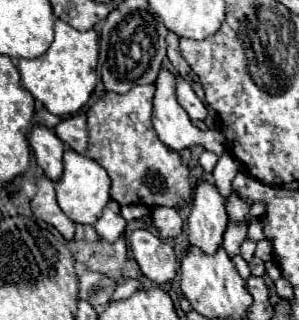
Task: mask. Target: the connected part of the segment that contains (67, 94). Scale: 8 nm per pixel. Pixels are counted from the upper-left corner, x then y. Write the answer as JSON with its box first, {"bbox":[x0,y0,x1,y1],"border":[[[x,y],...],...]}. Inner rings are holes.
{"bbox":[17,19,99,115],"border":[[[55,19],[55,39],[45,55],[37,59],[21,59],[17,63],[17,69],[21,73],[23,87],[39,99],[53,115],[73,115],[77,113],[93,93],[95,81],[97,81],[97,55],[99,55],[99,43],[97,33],[85,31],[79,33],[69,23]]]}

